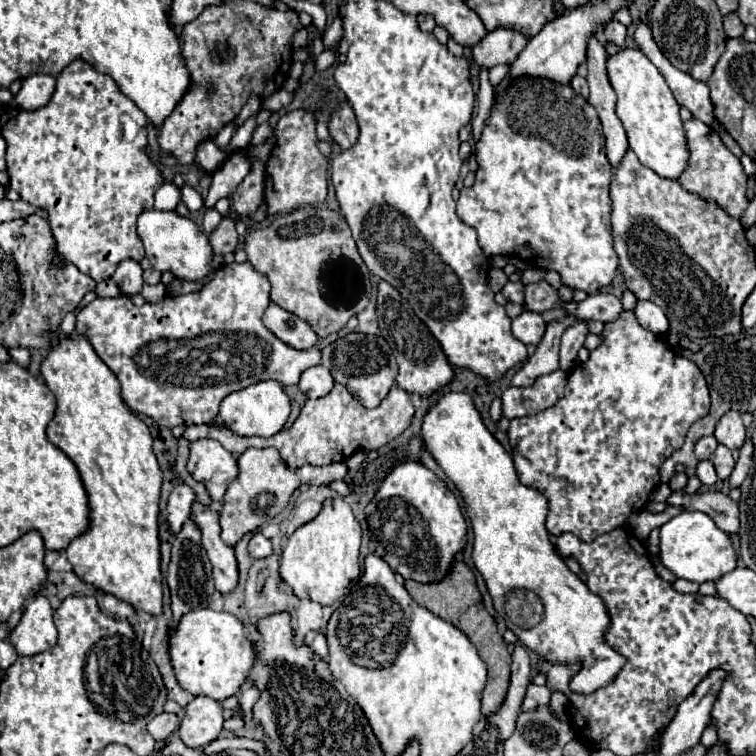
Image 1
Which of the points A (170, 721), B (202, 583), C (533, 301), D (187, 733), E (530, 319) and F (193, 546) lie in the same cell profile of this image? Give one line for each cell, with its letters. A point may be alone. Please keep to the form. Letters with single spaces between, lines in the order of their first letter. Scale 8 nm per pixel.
A
B F
C
D
E

